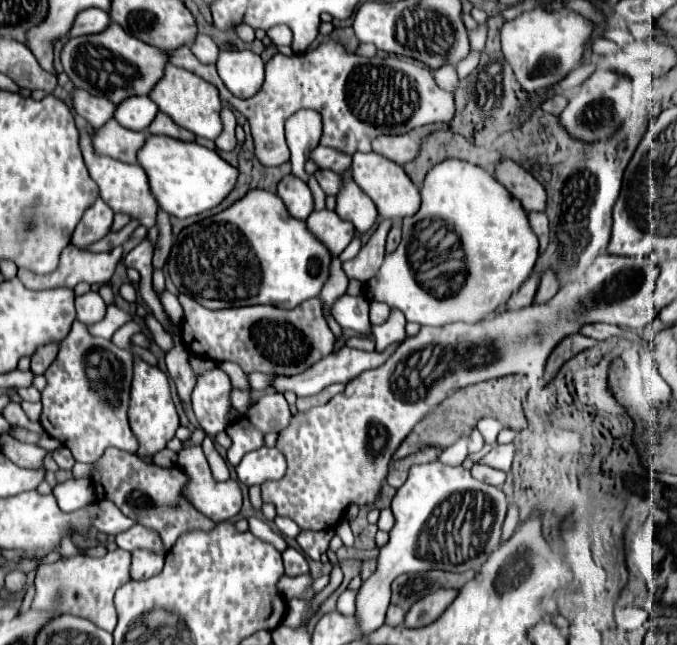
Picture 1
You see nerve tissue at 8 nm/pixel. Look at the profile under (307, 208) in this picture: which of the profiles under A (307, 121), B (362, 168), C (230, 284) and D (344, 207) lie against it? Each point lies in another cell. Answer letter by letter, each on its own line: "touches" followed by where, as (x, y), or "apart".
A: touches (298, 178)
B: apart
C: touches (288, 210)
D: apart

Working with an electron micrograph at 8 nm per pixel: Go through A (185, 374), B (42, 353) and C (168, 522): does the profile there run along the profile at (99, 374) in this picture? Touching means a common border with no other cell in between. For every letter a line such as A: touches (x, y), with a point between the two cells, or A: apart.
A: apart
B: touches (54, 359)
C: touches (115, 448)

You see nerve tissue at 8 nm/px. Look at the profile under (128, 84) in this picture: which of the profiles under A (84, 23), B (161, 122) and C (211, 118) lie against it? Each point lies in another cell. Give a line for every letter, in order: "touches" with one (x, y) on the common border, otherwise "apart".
A: touches (90, 34)
B: apart
C: touches (160, 79)

